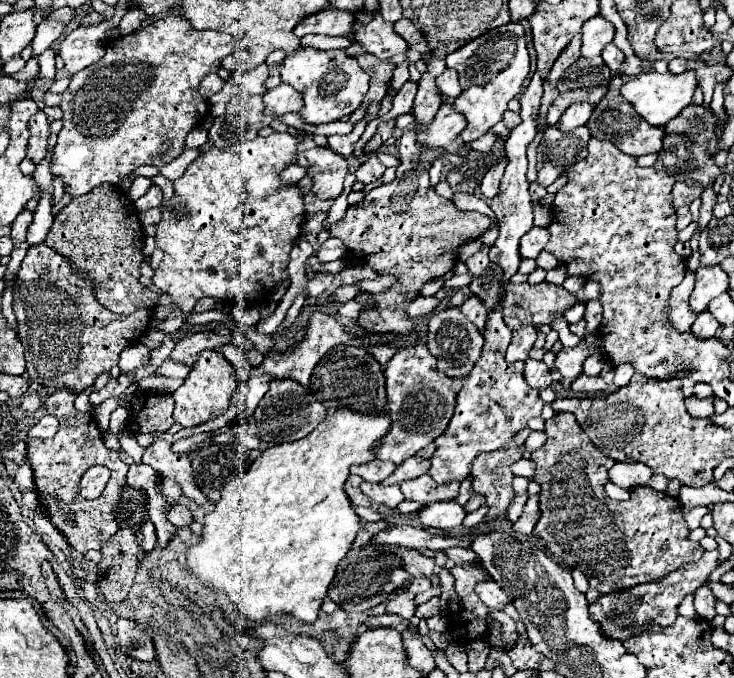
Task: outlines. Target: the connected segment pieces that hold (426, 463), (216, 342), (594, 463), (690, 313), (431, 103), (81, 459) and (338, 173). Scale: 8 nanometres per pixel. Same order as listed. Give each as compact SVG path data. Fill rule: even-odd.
M412 456L408 460L404 460L394 472L390 478L386 478L382 484L386 486L392 486L392 484L400 484L404 480L412 480L412 478L418 478L422 474L426 474L430 468L430 460L424 460L424 458L418 458L418 456Z
M196 332L196 334L188 334L176 342L176 346L172 350L172 358L176 362L192 366L198 360L200 352L216 350L220 346L222 346L222 336L216 336L212 332Z
M560 412L554 418L546 420L546 436L548 436L546 444L540 450L532 452L532 460L536 462L534 480L542 486L540 492L542 516L534 528L534 534L546 542L546 548L558 560L566 560L568 568L580 568L592 588L596 588L600 594L632 588L642 582L660 580L670 572L682 568L684 564L702 558L704 550L698 542L688 540L690 530L684 522L684 512L680 508L680 502L670 494L656 492L648 486L640 486L630 488L628 502L614 502L606 496L604 484L608 482L608 470L612 462L590 442L590 438L576 422L574 414Z
M686 270L686 276L684 280L680 282L680 286L676 286L670 294L670 322L674 324L674 328L678 328L680 332L688 332L690 326L694 324L696 320L696 312L690 308L688 300L690 300L690 294L694 290L694 272L692 270Z
M430 60L428 72L422 74L422 80L418 84L418 94L414 100L414 118L422 126L428 126L440 108L440 94L438 94L436 78L444 70L446 70L444 60Z
M56 390L54 394L44 398L44 408L54 414L60 422L60 428L50 440L30 440L28 442L28 462L34 468L34 480L38 486L38 498L44 512L50 516L56 528L62 528L68 544L86 554L88 550L98 550L104 540L108 540L116 530L118 522L110 506L120 498L120 486L126 484L126 464L118 458L118 452L112 452L104 446L102 434L96 426L92 414L82 414L74 408L76 394L70 390ZM92 466L110 468L112 476L104 488L104 492L96 500L86 500L78 494L80 474L84 474Z
M300 132L300 136L298 164L308 168L308 174L314 180L314 194L320 200L336 200L344 190L344 178L348 174L346 160L330 148L316 146L310 134Z

